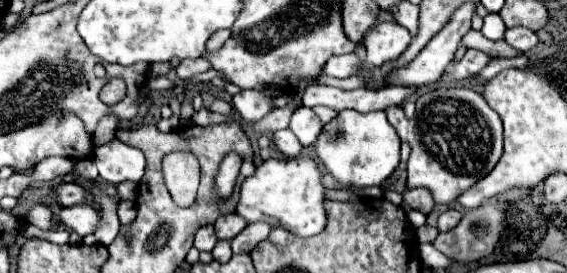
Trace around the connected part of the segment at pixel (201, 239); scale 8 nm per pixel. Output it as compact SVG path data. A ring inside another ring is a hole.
M205 225L197 231L195 235L195 247L199 251L211 251L217 243L217 237L215 237L215 231L213 231L213 225Z

